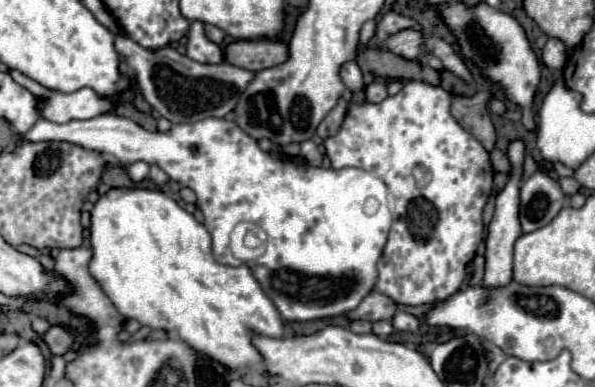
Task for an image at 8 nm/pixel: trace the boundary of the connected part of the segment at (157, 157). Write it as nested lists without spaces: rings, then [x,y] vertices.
[[[114,112],[96,116],[94,120],[72,120],[66,124],[40,118],[26,134],[16,138],[20,144],[46,140],[70,142],[110,156],[120,164],[134,164],[138,160],[148,164],[156,162],[172,180],[194,190],[198,198],[196,204],[204,214],[204,226],[212,236],[212,254],[220,264],[242,264],[242,260],[238,260],[230,250],[230,234],[238,224],[248,222],[262,228],[266,234],[264,254],[258,260],[250,260],[252,274],[260,282],[266,296],[274,302],[280,316],[288,322],[306,322],[346,314],[348,310],[354,310],[376,284],[376,264],[388,240],[392,205],[395,202],[389,199],[386,184],[372,172],[360,168],[314,168],[310,164],[292,162],[292,158],[274,158],[264,152],[258,142],[234,120],[226,118],[206,118],[194,124],[176,124],[167,133],[148,132],[134,120]]]

